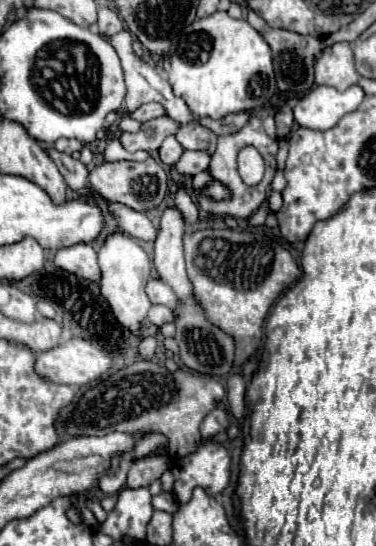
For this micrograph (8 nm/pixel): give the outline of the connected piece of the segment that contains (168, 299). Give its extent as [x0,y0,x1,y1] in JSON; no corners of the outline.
[146,279,178,309]

